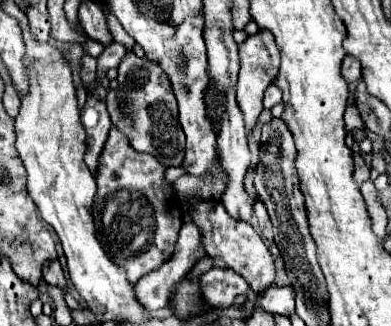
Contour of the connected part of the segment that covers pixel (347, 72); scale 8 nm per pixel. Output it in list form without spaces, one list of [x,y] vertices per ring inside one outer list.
[[[346,57],[342,63],[342,75],[348,83],[358,83],[360,81],[360,61],[354,57]]]

